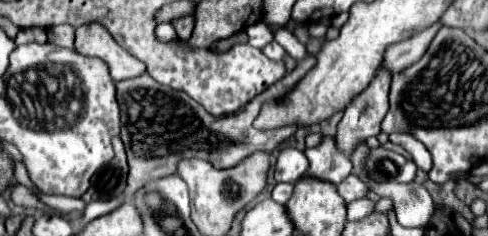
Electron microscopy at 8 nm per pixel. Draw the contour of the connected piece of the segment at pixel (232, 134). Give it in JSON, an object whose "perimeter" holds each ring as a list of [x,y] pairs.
{"perimeter":[[[307,56],[305,60],[299,60],[297,68],[289,72],[285,80],[279,80],[277,84],[273,84],[273,88],[267,88],[265,92],[261,92],[261,96],[255,96],[241,112],[221,116],[221,118],[215,118],[213,114],[209,114],[199,102],[195,102],[185,92],[177,92],[169,86],[155,82],[149,74],[143,74],[133,80],[117,82],[115,84],[117,102],[121,106],[121,124],[123,124],[121,140],[125,144],[127,160],[129,160],[129,180],[123,196],[131,198],[147,182],[175,174],[177,160],[201,158],[211,162],[215,168],[233,168],[253,152],[261,148],[275,148],[279,142],[293,136],[297,132],[297,126],[257,130],[253,122],[259,116],[263,102],[283,100],[297,86],[297,82],[315,66],[315,62],[317,62],[315,56]]]}

